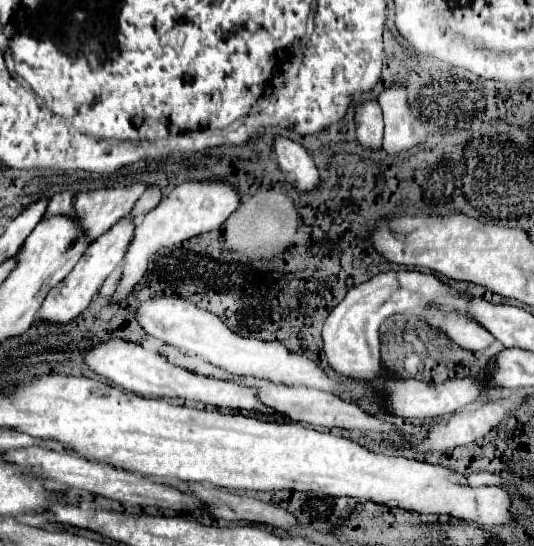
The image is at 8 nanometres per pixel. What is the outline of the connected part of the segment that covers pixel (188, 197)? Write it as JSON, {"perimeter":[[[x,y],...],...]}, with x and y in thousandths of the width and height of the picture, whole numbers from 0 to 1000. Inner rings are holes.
{"perimeter":[[[346,333],[331,341],[309,366],[298,370],[294,381],[279,388],[275,399],[264,403],[264,410],[253,414],[253,429],[234,465],[230,498],[219,516],[219,531],[208,542],[208,557],[227,560],[238,549],[238,542],[249,538],[253,524],[272,509],[279,491],[279,473],[287,465],[294,465],[301,454],[320,454],[361,432],[406,421],[444,377],[448,377],[448,359],[421,333]]]}

